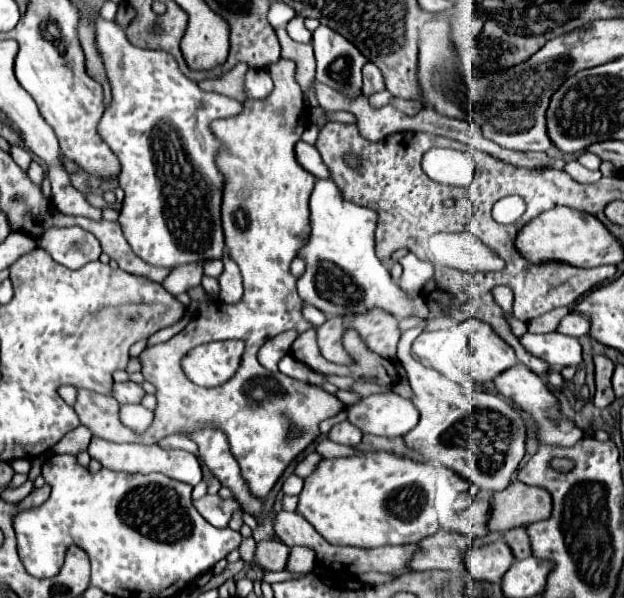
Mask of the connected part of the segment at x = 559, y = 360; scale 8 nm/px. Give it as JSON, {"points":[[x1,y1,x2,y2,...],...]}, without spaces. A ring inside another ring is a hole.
{"points":[[557,331,543,333,543,335,525,333,521,337,521,343,529,353,551,363,555,369,563,369,567,365,579,365,583,361,579,339,567,337]]}

